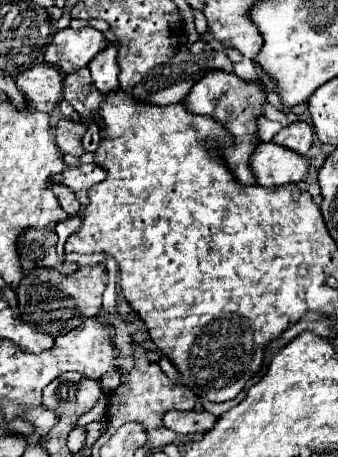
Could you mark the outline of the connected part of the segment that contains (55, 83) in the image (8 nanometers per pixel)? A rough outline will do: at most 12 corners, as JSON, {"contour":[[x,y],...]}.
{"contour":[[39,64],[17,78],[27,108],[51,112],[63,90],[57,68]]}

